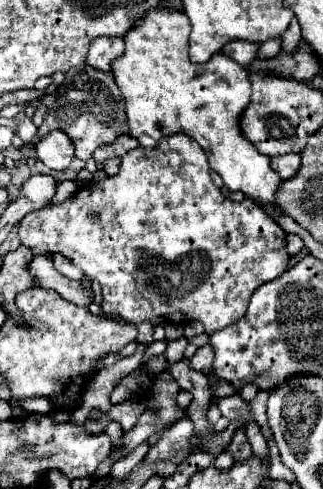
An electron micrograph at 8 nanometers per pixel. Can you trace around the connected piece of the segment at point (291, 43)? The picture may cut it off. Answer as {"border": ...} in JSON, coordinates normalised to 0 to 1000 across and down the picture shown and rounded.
{"border":[[[910,37],[904,45],[898,45],[898,53],[892,53],[892,61],[879,65],[879,74],[873,74],[873,106],[916,106],[923,102],[923,90],[929,90],[929,49],[923,49],[923,41]]]}

